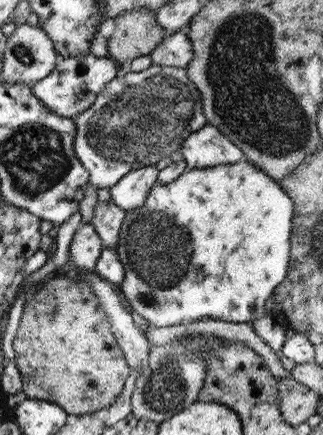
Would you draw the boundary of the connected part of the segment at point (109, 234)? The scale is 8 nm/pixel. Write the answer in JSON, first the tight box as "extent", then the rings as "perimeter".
{"extent":[90,200,126,249],"perimeter":[[[112,200],[97,202],[90,224],[96,227],[98,233],[100,233],[101,239],[104,241],[104,247],[117,249],[119,231],[121,231],[121,225],[125,221],[125,215],[126,211],[117,207]]]}

